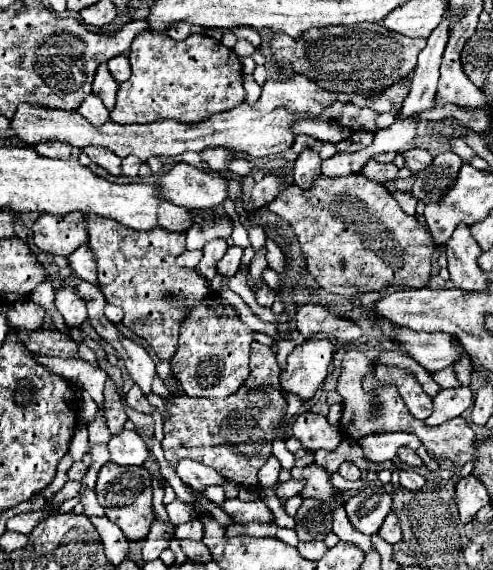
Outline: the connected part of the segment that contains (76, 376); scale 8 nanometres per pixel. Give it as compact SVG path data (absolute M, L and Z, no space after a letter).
M37 356L37 358L39 358L39 364L43 360L43 364L51 368L51 372L55 370L55 374L59 374L71 382L77 382L81 388L85 388L91 394L91 398L99 404L101 416L105 420L103 390L105 390L107 374L101 368L97 368L95 364L91 364L83 358L47 358L47 356Z

